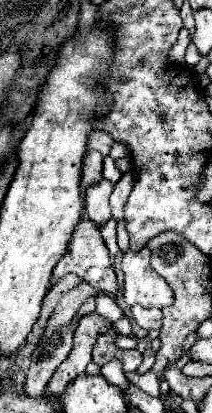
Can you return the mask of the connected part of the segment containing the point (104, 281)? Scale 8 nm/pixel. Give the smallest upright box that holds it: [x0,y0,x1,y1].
[52,217,118,297]

